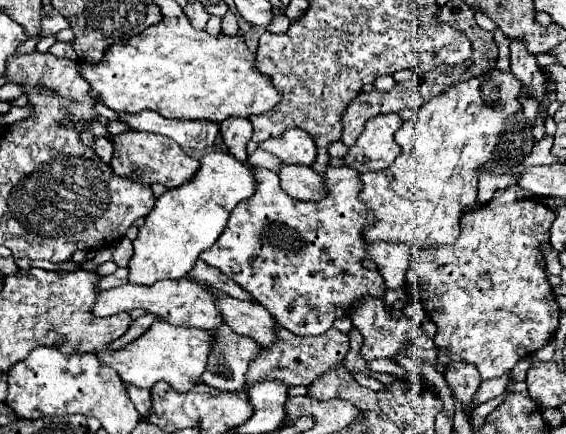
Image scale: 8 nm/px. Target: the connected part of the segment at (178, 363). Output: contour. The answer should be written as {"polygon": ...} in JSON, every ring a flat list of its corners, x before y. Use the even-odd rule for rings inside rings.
{"polygon":[[167,320,155,322,143,336,139,336,133,344,127,344,121,350,103,350,97,356,111,368,117,370,123,382,151,388,159,380,171,384,177,392,189,392,199,376,207,370,207,360,213,348,213,332,203,328,183,328,167,324]]}

